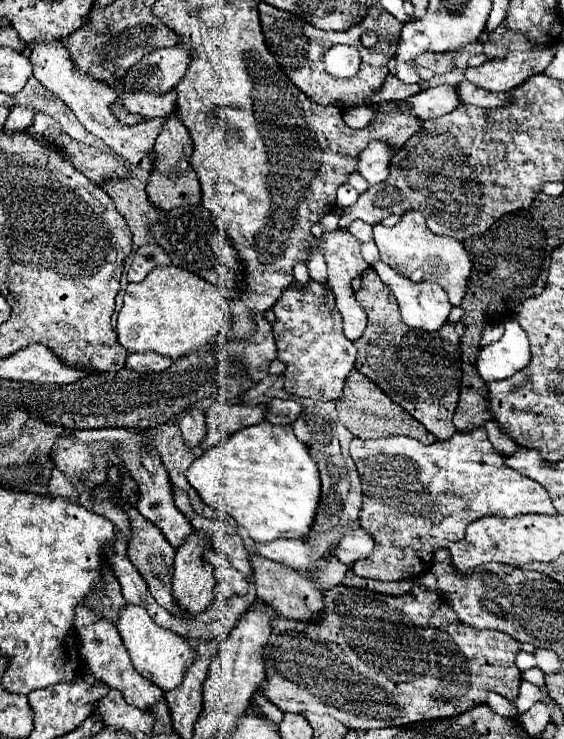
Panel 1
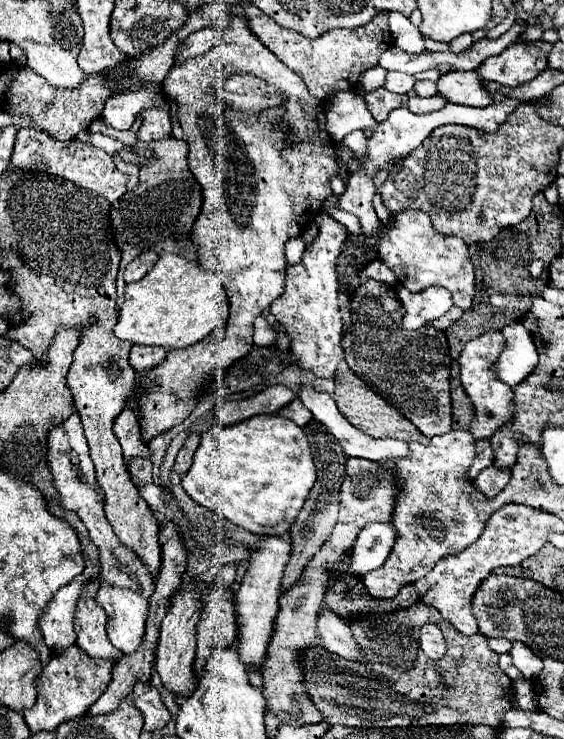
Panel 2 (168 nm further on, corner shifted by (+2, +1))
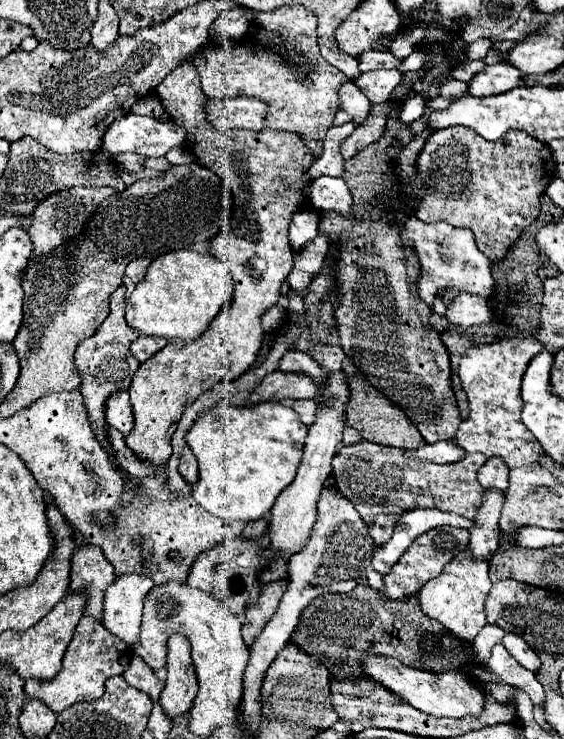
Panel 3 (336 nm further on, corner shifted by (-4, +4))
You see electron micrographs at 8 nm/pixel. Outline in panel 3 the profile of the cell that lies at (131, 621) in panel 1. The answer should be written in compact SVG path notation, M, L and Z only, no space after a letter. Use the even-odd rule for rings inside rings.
M125 574L105 590L103 626L133 646L141 626L143 598L153 588L153 580L143 574Z

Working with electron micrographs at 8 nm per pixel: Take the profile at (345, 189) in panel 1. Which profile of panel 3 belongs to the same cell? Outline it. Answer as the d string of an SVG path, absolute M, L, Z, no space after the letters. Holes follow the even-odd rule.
M347 122L341 126L333 126L333 130L327 132L325 138L325 152L321 158L317 158L311 168L307 170L307 178L315 180L323 174L327 176L341 176L343 174L343 156L341 156L341 144L343 140L357 128L355 122Z

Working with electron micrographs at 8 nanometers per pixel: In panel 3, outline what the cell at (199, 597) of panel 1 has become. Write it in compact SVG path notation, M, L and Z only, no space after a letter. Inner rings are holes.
M175 634L169 638L167 654L167 682L161 692L159 704L169 718L183 716L191 710L197 694L197 678L191 662L189 640Z

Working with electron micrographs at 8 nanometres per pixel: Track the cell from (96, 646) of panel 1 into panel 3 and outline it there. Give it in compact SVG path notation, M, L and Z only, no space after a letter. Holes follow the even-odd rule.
M85 544L75 550L71 558L69 592L77 592L77 590L87 592L85 614L93 614L93 618L99 620L103 618L103 594L113 580L115 580L113 566L103 556L99 546Z

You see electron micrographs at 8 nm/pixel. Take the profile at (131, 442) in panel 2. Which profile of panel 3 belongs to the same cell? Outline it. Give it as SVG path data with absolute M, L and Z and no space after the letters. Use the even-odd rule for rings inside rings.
M115 392L105 402L105 420L111 428L117 428L121 434L129 434L133 428L133 412L127 392Z

